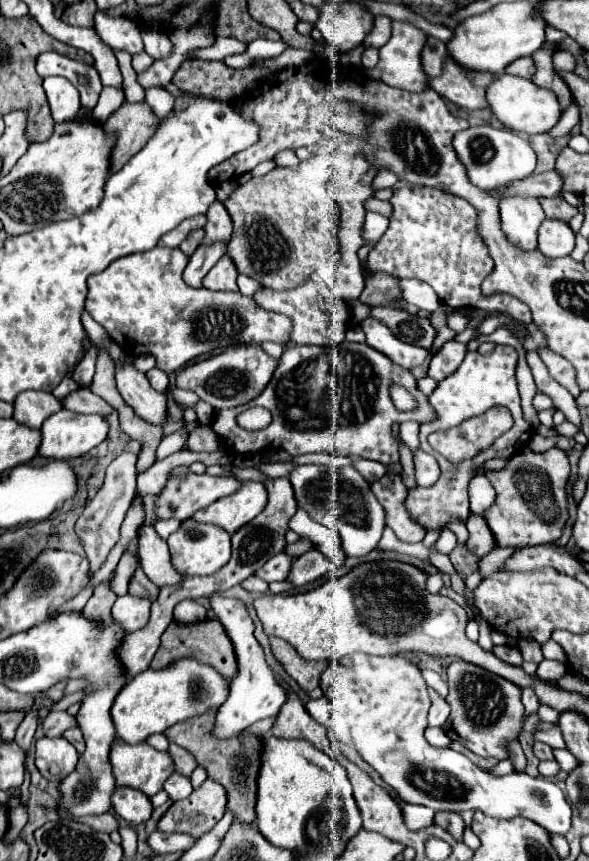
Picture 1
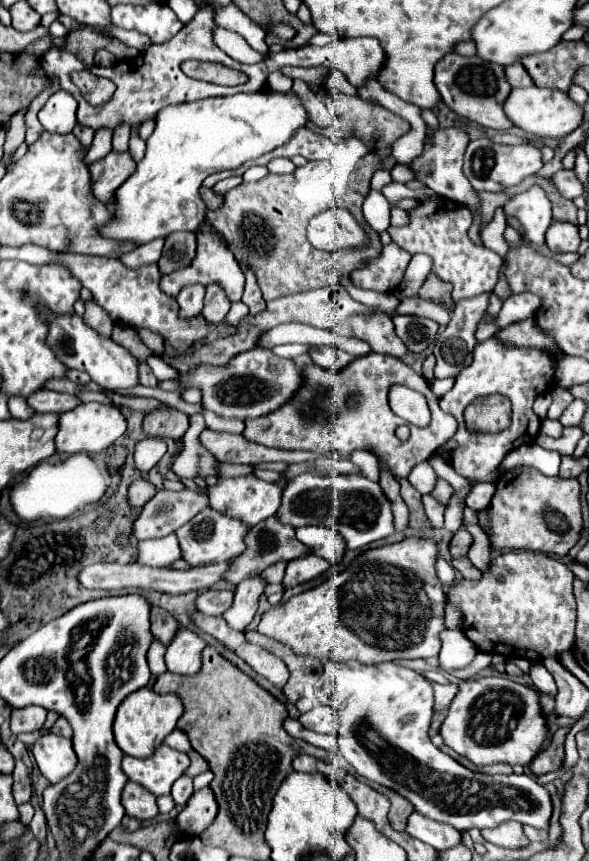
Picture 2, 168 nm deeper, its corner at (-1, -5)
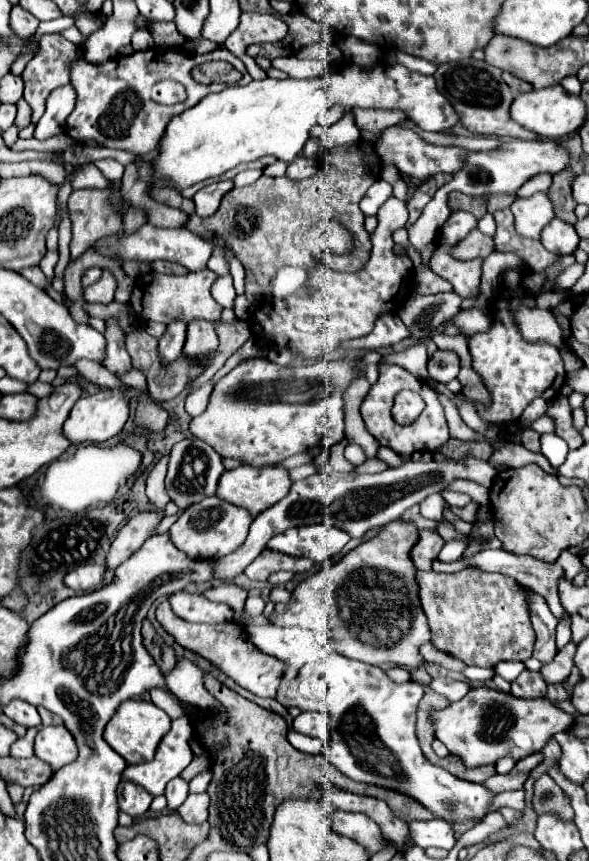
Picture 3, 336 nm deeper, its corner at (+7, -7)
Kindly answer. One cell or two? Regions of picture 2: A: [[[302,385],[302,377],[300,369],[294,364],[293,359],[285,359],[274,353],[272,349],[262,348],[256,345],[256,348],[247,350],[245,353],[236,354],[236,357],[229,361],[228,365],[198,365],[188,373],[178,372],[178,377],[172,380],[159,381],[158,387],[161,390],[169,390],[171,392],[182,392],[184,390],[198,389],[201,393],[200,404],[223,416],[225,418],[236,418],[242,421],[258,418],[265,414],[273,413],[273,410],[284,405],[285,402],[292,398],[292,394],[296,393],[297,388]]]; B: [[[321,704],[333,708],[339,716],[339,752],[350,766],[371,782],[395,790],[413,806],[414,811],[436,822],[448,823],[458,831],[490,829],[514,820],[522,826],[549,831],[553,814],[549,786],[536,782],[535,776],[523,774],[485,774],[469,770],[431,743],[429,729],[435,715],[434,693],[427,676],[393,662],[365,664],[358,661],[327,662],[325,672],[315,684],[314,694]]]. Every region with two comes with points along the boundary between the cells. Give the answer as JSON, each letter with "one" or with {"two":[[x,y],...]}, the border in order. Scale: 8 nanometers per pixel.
{"A":"one","B":"one"}

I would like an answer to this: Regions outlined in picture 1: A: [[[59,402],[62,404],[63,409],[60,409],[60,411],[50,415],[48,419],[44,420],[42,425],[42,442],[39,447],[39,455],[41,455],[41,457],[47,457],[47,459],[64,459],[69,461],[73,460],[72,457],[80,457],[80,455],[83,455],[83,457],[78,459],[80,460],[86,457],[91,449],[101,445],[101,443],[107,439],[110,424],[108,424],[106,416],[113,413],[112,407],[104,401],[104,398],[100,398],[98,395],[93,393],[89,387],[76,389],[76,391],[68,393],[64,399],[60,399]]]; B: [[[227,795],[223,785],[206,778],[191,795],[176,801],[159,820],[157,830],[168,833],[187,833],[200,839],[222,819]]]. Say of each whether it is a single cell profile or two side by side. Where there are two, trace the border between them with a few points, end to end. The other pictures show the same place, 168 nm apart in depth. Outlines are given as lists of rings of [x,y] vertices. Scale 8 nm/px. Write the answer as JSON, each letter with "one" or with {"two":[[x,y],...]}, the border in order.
{"A":{"two":[[63,409],[66,408],[81,413],[99,413],[105,416]]},"B":"one"}

